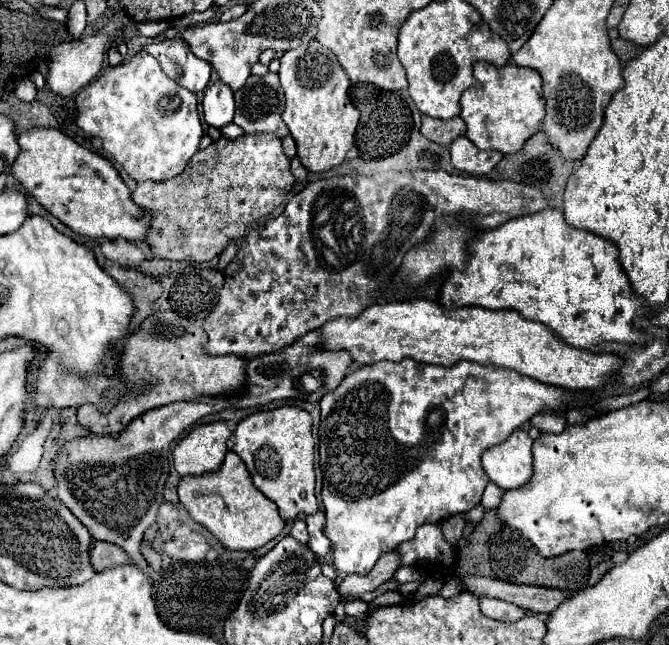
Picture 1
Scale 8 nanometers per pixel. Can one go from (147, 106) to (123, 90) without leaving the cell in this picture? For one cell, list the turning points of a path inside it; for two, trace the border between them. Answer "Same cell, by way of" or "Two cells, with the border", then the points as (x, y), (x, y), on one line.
Same cell, by way of (136, 101)

